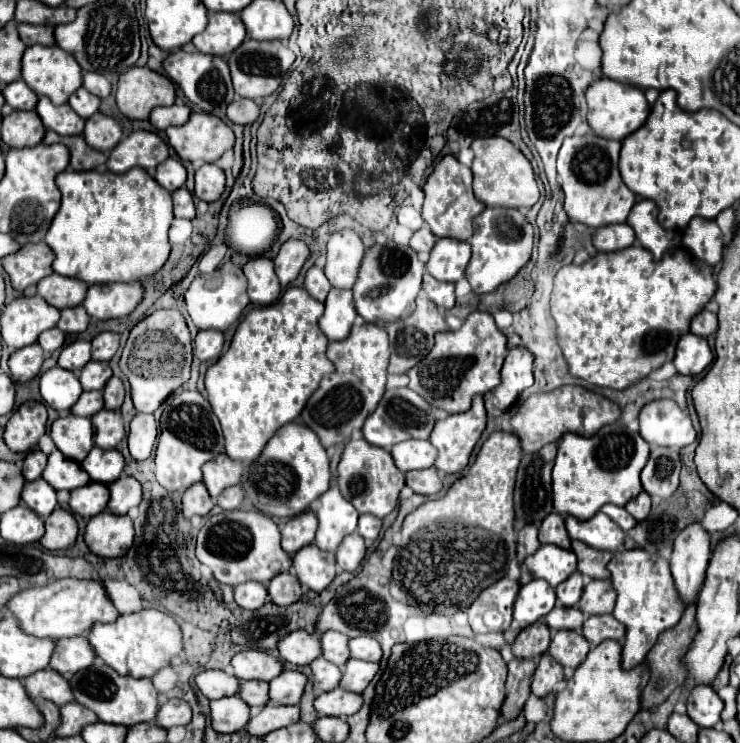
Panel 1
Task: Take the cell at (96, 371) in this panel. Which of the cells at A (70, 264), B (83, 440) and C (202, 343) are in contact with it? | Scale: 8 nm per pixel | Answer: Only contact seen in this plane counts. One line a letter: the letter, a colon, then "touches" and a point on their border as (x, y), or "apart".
A: apart
B: apart
C: apart

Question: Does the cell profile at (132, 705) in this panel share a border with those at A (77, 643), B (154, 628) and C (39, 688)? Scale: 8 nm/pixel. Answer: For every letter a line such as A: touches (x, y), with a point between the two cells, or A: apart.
A: touches (83, 669)
B: touches (120, 673)
C: touches (71, 688)

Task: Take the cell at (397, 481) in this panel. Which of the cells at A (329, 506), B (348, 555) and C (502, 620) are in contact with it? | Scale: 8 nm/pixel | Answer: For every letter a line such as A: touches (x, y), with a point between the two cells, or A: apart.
A: touches (348, 501)
B: apart
C: apart

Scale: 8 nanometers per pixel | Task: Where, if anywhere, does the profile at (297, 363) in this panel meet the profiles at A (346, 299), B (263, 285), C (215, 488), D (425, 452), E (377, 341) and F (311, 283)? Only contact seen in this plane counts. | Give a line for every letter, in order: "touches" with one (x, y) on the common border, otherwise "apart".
A: touches (319, 326)
B: touches (270, 303)
C: touches (229, 456)
D: apart
E: touches (321, 379)
F: touches (311, 296)

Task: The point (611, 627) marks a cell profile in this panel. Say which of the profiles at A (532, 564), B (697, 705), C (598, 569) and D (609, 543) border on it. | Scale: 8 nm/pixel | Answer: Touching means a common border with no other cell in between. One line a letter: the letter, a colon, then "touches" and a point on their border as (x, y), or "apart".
A: apart
B: apart
C: apart
D: apart

